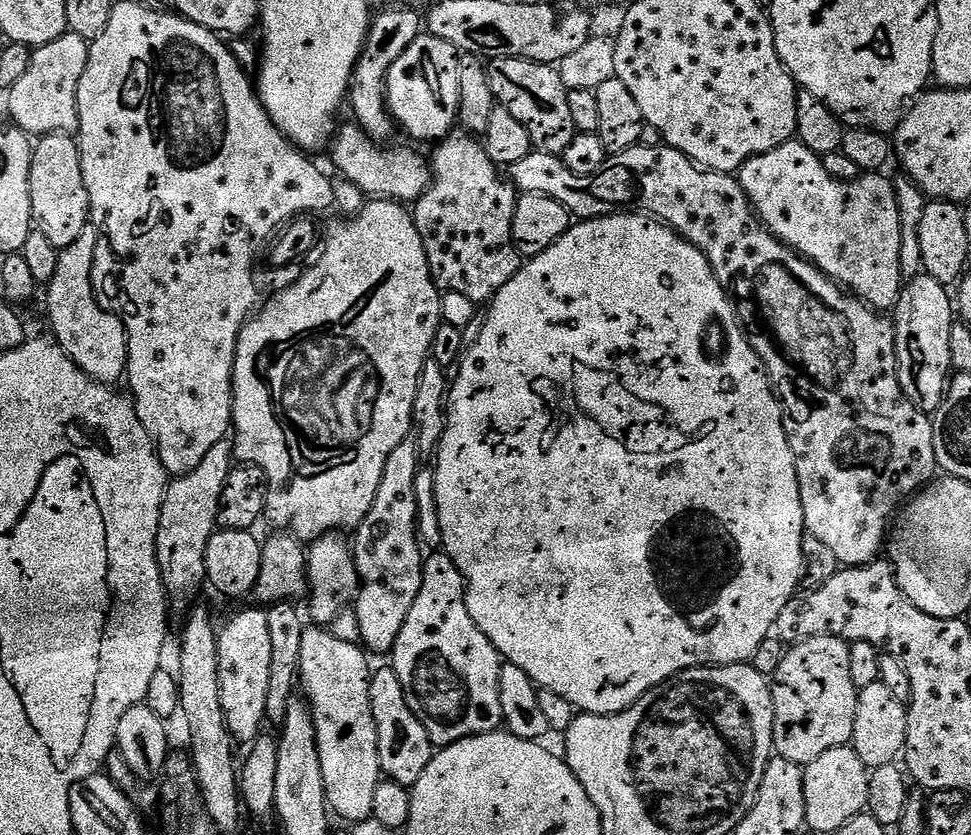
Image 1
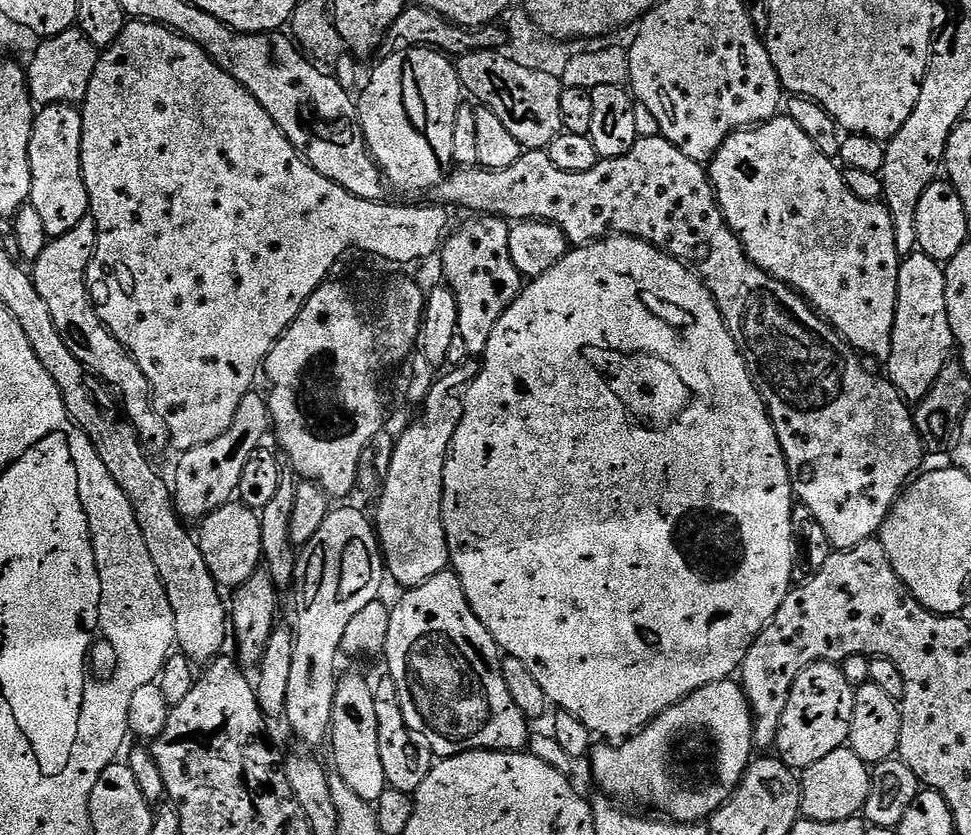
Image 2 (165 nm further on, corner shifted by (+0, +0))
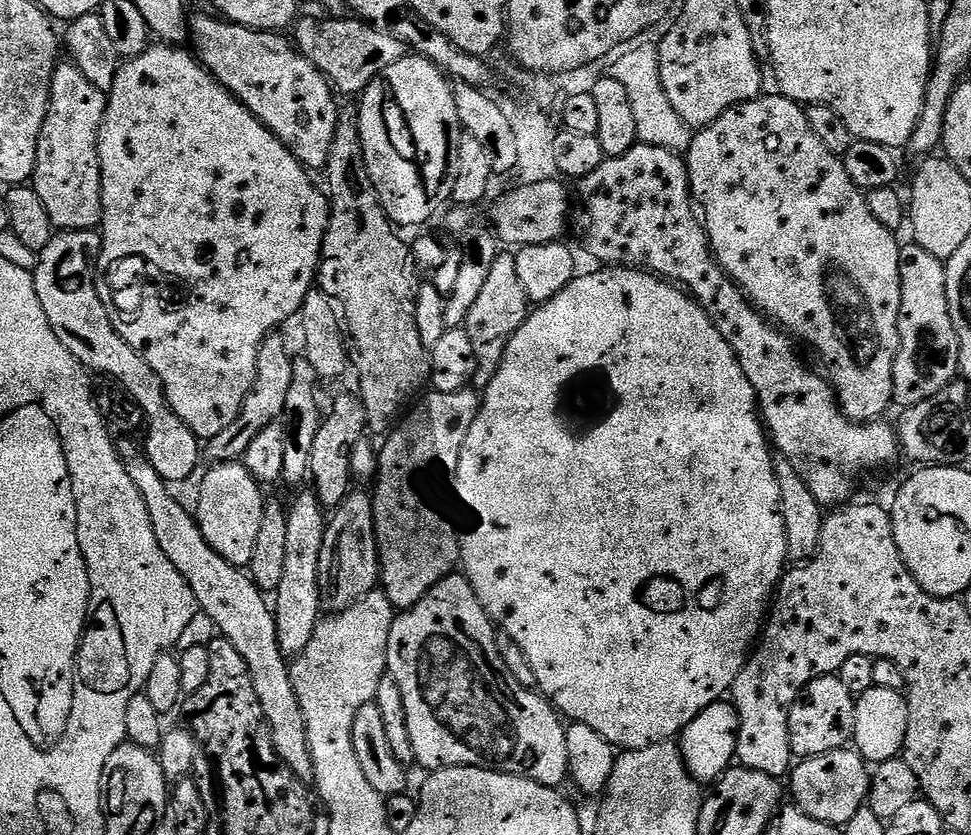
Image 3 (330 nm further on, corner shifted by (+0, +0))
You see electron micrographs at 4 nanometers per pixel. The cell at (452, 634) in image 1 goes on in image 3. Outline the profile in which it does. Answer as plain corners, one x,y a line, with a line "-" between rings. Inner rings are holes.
453,574
446,579
437,582
414,607
401,611
393,619
390,638
388,639
388,667
387,675
398,682
398,690
402,690
402,706
406,706
406,726
410,730
410,742
415,763
421,764
427,770
439,770
441,768
490,768
494,772
508,772
512,776
530,778
530,782
538,782
547,788
559,789
563,780
569,779
568,759
566,758
566,727
565,721
559,712
540,695
539,691
522,686
518,678
502,662
502,654
498,654
496,645
497,629
492,619
486,614
484,607
478,602
470,582
462,574

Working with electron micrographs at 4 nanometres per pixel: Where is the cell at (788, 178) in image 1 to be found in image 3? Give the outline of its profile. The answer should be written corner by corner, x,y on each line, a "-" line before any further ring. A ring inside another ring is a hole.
761,94
754,100
746,100
741,104
726,110
717,120
710,122
706,127
699,129
699,131
693,135
691,144
688,145
686,163
688,165
688,187
690,189
690,195
693,201
698,205
698,212
702,217
704,232
708,236
708,244
712,248
712,253
716,255
716,261
720,263
724,273
728,275
738,287
740,287
740,291
743,292
769,320
783,328
789,336
795,338
801,345
809,344
809,346
820,355
820,360
824,363
825,369
823,368
823,371
826,373
826,379
828,383
832,385
832,391
836,393
836,399
840,401
840,408
849,420
855,420
857,422
879,421
881,417
883,417
880,415
882,415
888,407
893,407
894,404
892,399
892,379
894,378
894,362
896,361
896,355
898,354
898,346
900,345
898,318
900,317
900,303
902,302
902,286
900,285
900,250
902,244
901,241
896,241
897,233
893,231
893,229
882,226
882,222
878,222
878,218
874,218
874,214
870,214
867,195
865,195
861,189
857,188
854,182
850,182
850,174
846,174
843,159
834,154
830,154
830,150
826,150
826,146
822,146
818,134
814,134
814,130
810,130
810,122
806,118
804,108
797,104
796,101
790,100
788,97
779,94
773,94
773,96

